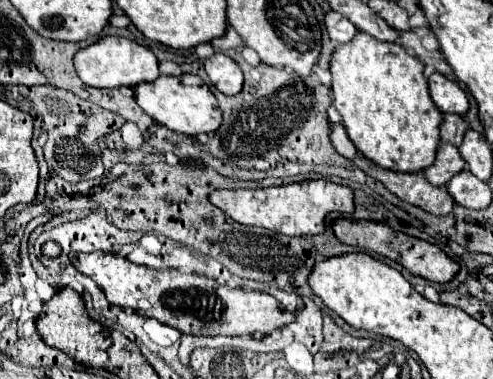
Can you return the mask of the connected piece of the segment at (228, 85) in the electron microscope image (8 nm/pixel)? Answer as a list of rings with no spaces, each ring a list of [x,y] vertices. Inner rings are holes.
[[[215,53],[205,61],[205,71],[211,83],[225,95],[235,95],[243,87],[243,73],[239,65],[225,53]]]

